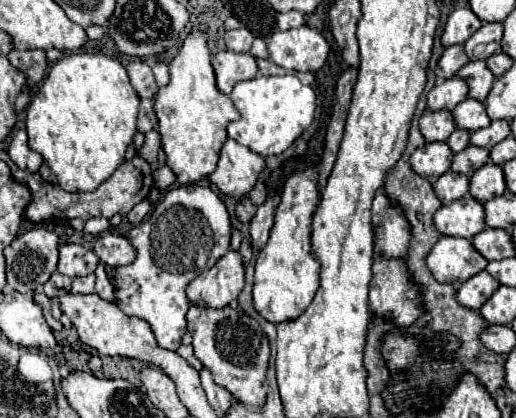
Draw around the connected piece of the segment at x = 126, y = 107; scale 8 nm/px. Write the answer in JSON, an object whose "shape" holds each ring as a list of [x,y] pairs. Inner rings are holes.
{"shape":[[[68,54],[50,66],[48,78],[28,106],[26,132],[30,148],[44,156],[44,162],[66,192],[92,192],[122,164],[126,148],[136,134],[138,104],[140,98],[130,86],[126,68],[118,60],[102,54]]]}

